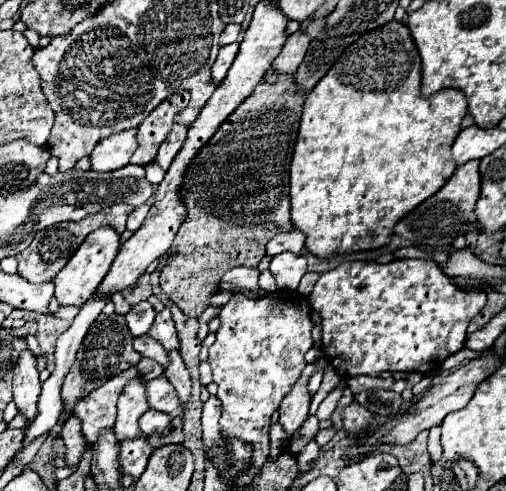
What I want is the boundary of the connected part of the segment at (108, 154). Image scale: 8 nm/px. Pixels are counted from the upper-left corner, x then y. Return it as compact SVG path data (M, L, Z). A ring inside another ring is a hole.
M131 129L131 131L123 131L99 141L99 145L95 145L91 153L91 169L113 171L113 169L125 167L137 149L135 133L137 131Z

